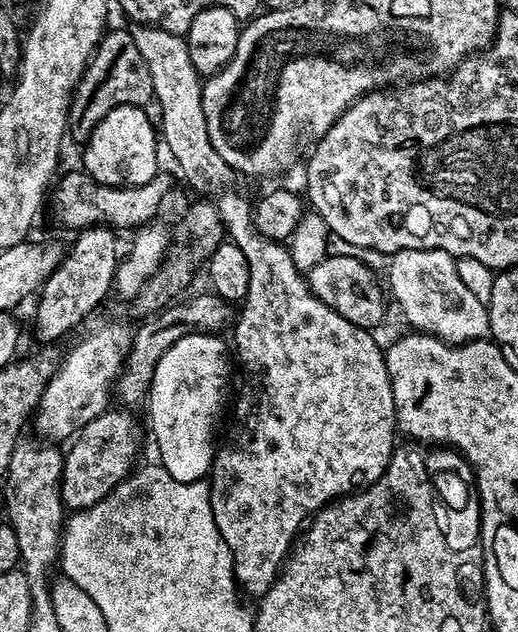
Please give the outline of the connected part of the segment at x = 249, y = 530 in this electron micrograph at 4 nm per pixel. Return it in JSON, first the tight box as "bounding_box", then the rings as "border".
{"bounding_box":[131,24,399,596],"border":[[[144,24],[134,25],[131,33],[135,40],[135,48],[139,48],[139,53],[143,55],[143,60],[151,72],[153,97],[157,98],[162,104],[163,122],[159,129],[159,138],[163,143],[164,149],[166,146],[169,149],[170,156],[177,161],[177,166],[181,169],[181,174],[185,177],[186,184],[197,193],[194,195],[213,196],[209,194],[222,193],[218,198],[215,198],[215,205],[221,217],[221,222],[225,226],[228,241],[234,242],[243,252],[243,256],[247,256],[249,287],[247,288],[245,301],[240,307],[240,310],[242,309],[241,319],[238,320],[237,327],[235,327],[236,322],[232,327],[232,330],[234,329],[234,343],[232,342],[232,345],[235,347],[236,361],[238,358],[241,361],[242,368],[257,382],[246,384],[245,391],[242,392],[241,399],[237,402],[237,411],[233,414],[233,427],[229,430],[229,439],[222,446],[220,443],[216,447],[213,456],[213,469],[208,475],[207,481],[209,483],[213,519],[227,544],[227,548],[233,553],[233,576],[237,580],[237,585],[244,593],[246,590],[249,594],[260,596],[273,587],[273,582],[279,576],[279,571],[295,539],[300,535],[309,519],[317,511],[322,510],[324,506],[329,505],[329,503],[336,502],[337,499],[344,498],[347,494],[369,486],[370,483],[383,474],[385,469],[389,467],[390,462],[393,461],[395,449],[393,437],[398,437],[399,431],[397,428],[397,413],[395,412],[395,396],[391,392],[391,380],[385,363],[385,350],[383,346],[380,346],[373,339],[374,335],[370,331],[361,330],[358,326],[353,326],[347,320],[343,320],[343,316],[339,316],[339,312],[327,308],[327,304],[320,302],[309,291],[306,275],[297,270],[294,261],[291,260],[288,245],[271,238],[264,238],[253,223],[253,206],[251,202],[248,202],[237,190],[225,190],[232,184],[233,178],[235,179],[235,171],[233,167],[227,164],[227,160],[223,160],[223,156],[219,156],[219,152],[215,152],[215,144],[211,144],[211,136],[207,136],[207,116],[203,116],[203,100],[201,99],[203,78],[202,75],[198,74],[195,64],[191,64],[188,41],[180,34],[168,34],[167,31],[161,30],[157,26],[146,26]]]}

